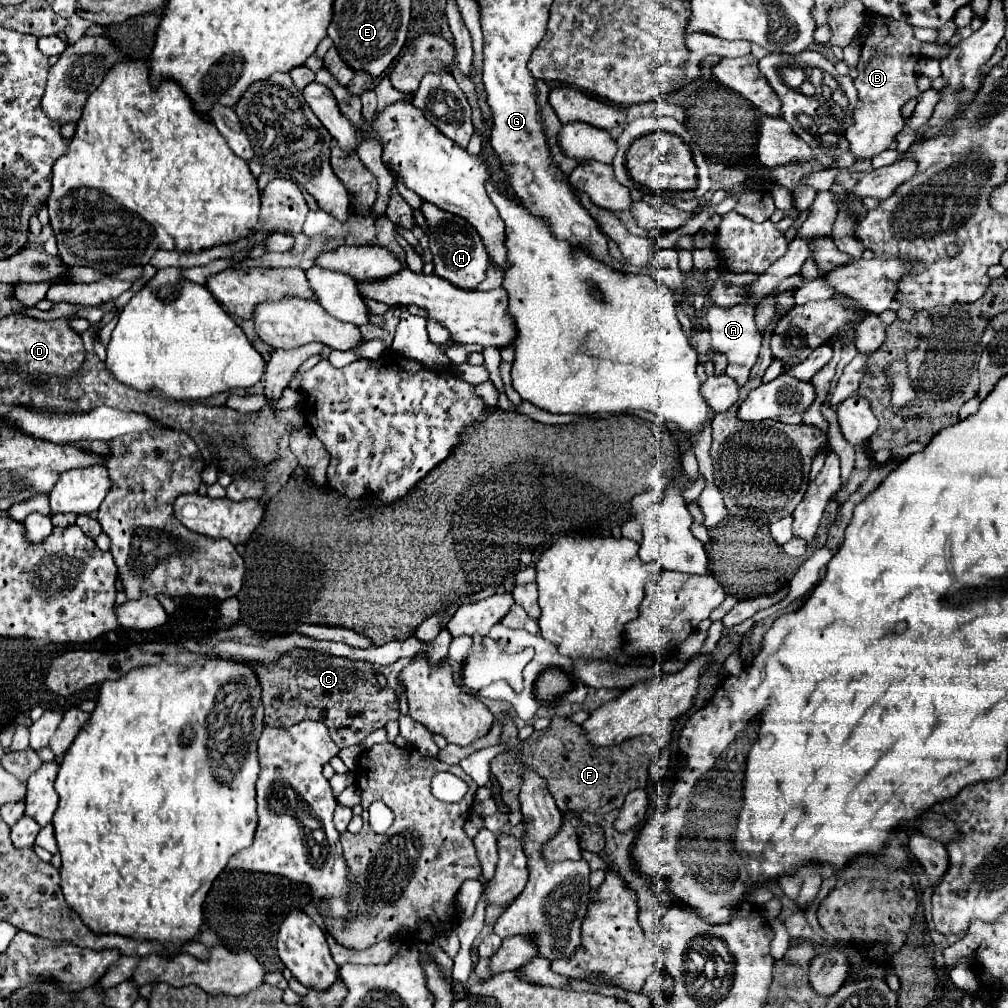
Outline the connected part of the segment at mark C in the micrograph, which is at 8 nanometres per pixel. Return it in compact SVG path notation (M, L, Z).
M295 650L285 654L277 664L271 664L269 668L257 662L247 662L255 668L261 688L263 688L263 706L265 706L265 724L270 727L289 728L303 720L319 720L325 722L333 742L339 746L349 744L361 744L365 736L369 736L373 730L383 728L389 720L399 718L399 700L397 692L391 688L379 688L375 686L375 672L373 668L367 668L363 662L351 662L341 660L331 654L315 652L315 650Z

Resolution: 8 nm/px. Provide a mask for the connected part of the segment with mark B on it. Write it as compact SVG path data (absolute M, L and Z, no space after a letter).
M869 12L865 20L871 32L863 38L861 58L857 62L855 86L859 90L859 102L853 110L853 124L845 132L845 138L851 144L849 150L855 158L873 158L881 150L889 148L889 144L901 132L901 128L905 126L901 108L911 98L917 98L921 94L917 88L917 64L927 58L919 48L923 44L913 36L913 26L891 20L889 16Z

